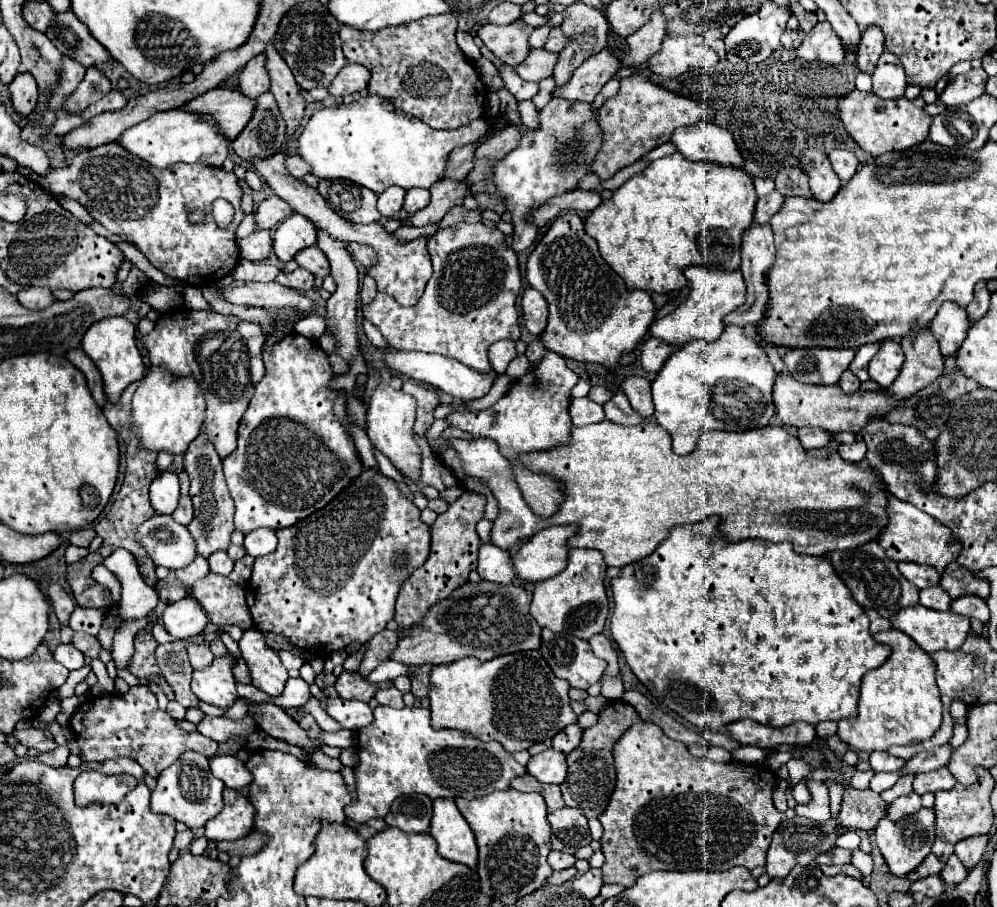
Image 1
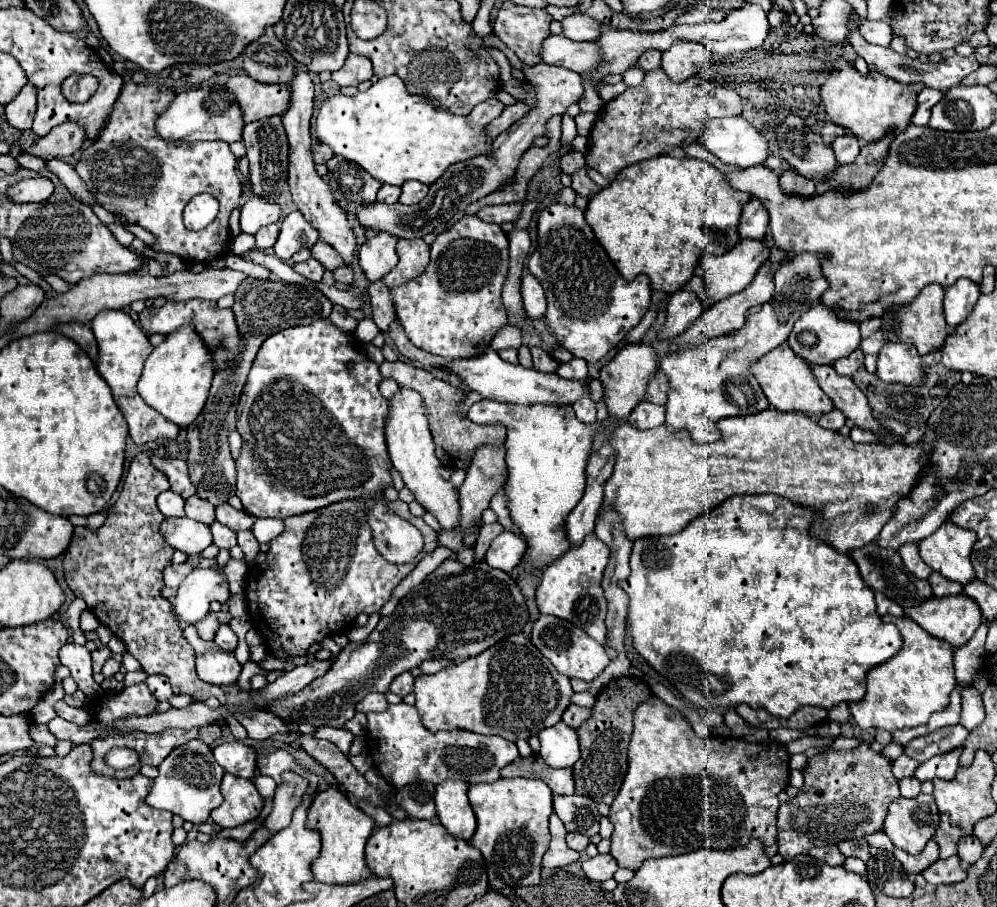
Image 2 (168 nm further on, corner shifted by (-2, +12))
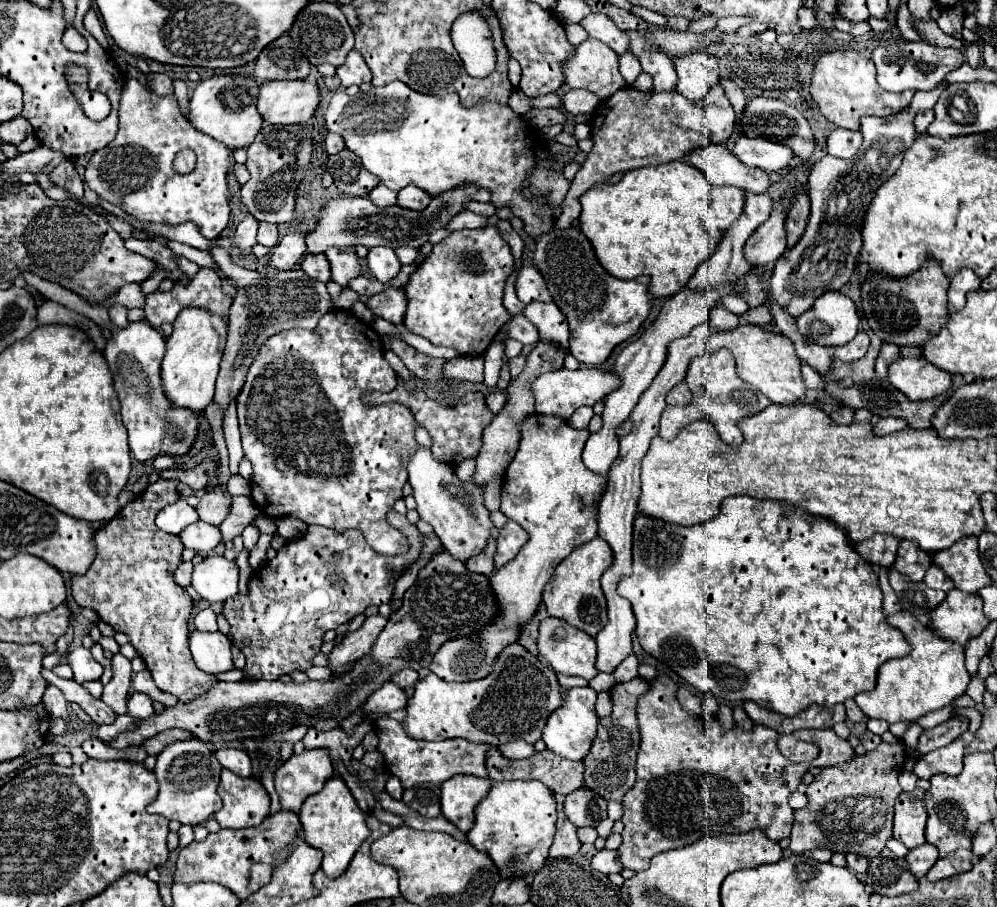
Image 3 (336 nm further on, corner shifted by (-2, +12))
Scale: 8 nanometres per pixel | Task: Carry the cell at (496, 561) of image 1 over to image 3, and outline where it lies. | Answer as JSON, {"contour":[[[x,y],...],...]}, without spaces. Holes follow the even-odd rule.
{"contour":[[[508,522],[498,534],[498,550],[494,556],[496,568],[502,568],[510,560],[514,560],[526,542],[528,542],[528,532],[518,522]]]}

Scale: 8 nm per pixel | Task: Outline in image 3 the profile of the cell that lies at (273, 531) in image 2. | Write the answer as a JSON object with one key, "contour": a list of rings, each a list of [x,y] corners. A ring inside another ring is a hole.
{"contour":[[[262,534],[262,536],[260,536],[256,548],[254,548],[252,554],[250,554],[250,568],[252,568],[252,570],[260,568],[260,566],[266,562],[266,550],[268,550],[272,538],[274,538],[274,536],[270,536],[270,534]]]}

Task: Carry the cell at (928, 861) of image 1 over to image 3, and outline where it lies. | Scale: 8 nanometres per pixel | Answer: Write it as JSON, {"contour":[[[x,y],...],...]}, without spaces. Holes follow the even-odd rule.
{"contour":[[[922,844],[910,850],[906,856],[906,862],[910,864],[910,872],[916,878],[926,876],[926,872],[936,864],[936,860],[938,860],[938,850],[932,844]]]}

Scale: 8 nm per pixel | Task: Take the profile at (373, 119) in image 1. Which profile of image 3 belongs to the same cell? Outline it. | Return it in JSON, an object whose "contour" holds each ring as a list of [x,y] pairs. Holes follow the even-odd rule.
{"contour":[[[390,82],[382,88],[372,88],[370,92],[358,92],[352,98],[344,90],[338,90],[330,100],[324,120],[328,130],[340,134],[346,148],[350,148],[362,160],[364,168],[378,176],[390,190],[398,192],[404,186],[414,184],[430,196],[440,196],[440,192],[474,184],[476,188],[490,192],[490,202],[496,208],[510,208],[512,214],[524,222],[524,232],[534,240],[550,232],[556,222],[554,208],[562,204],[570,188],[562,170],[554,170],[554,162],[570,162],[580,152],[552,154],[546,144],[538,146],[538,130],[530,128],[530,124],[522,126],[522,116],[512,112],[508,104],[480,102],[472,108],[464,108],[454,92],[430,96],[408,88],[404,82]]]}

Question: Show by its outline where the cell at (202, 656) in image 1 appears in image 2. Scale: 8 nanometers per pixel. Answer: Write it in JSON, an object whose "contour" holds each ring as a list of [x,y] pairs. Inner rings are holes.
{"contour":[[[206,616],[204,620],[200,620],[200,622],[196,624],[196,630],[198,630],[198,636],[200,636],[202,640],[214,640],[218,626],[220,626],[220,622],[218,622],[214,616]]]}

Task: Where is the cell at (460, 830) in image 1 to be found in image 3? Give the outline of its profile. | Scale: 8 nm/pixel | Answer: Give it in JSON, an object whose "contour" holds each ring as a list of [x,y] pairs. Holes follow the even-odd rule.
{"contour":[[[452,776],[442,784],[442,814],[462,832],[468,832],[474,824],[474,806],[488,794],[488,788],[492,788],[490,778]]]}

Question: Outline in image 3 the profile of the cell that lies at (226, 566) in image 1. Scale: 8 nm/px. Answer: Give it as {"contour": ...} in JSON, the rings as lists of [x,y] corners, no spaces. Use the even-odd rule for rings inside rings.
{"contour":[[[234,496],[232,512],[230,512],[230,516],[220,524],[220,532],[222,532],[224,540],[232,540],[234,536],[242,534],[242,530],[244,530],[256,516],[260,516],[260,510],[256,508],[256,504],[252,504],[252,500],[250,500],[248,496]]]}

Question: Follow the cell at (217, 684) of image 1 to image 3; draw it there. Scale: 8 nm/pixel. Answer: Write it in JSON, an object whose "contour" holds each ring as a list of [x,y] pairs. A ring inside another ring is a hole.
{"contour":[[[198,632],[190,634],[190,652],[200,670],[208,674],[220,674],[232,670],[232,642],[222,632]]]}

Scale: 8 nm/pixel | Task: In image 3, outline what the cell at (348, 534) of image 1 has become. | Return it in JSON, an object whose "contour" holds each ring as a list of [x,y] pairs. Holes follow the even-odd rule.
{"contour":[[[393,509],[387,514],[387,521],[392,527],[404,532],[404,536],[408,536],[408,552],[404,552],[404,556],[392,556],[392,558],[380,556],[368,546],[364,534],[356,528],[336,532],[324,526],[308,526],[302,538],[288,542],[284,548],[278,550],[274,560],[268,560],[252,574],[246,594],[236,594],[228,606],[224,602],[222,612],[230,624],[230,632],[232,632],[230,640],[246,656],[244,680],[278,680],[282,674],[292,674],[296,670],[306,672],[312,666],[312,658],[320,652],[320,646],[324,644],[322,636],[328,630],[334,630],[340,624],[350,622],[354,616],[362,614],[372,604],[380,606],[390,602],[394,592],[390,580],[398,578],[398,572],[406,562],[418,558],[422,548],[422,540],[420,540],[422,534],[418,532],[416,526],[412,526],[406,520],[406,516]],[[388,564],[394,566],[394,572],[386,570]],[[244,638],[250,638],[252,644],[244,646],[242,644]]]}

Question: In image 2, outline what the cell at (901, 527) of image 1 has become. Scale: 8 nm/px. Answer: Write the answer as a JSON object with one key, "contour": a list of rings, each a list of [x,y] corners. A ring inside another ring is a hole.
{"contour":[[[944,522],[928,540],[920,540],[920,556],[936,572],[948,580],[960,582],[962,586],[974,578],[974,568],[970,564],[970,550],[976,542],[974,532]]]}

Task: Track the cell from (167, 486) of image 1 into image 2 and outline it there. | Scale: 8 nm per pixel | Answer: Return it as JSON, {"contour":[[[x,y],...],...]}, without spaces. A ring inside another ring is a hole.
{"contour":[[[166,490],[166,492],[160,492],[156,502],[164,516],[184,516],[184,498],[180,494]]]}

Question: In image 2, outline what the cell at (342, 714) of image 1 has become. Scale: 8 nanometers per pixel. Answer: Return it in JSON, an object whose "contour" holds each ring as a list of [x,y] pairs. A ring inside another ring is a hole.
{"contour":[[[368,694],[364,696],[364,700],[360,700],[356,704],[358,712],[382,712],[388,708],[388,702],[384,698],[384,694]]]}

